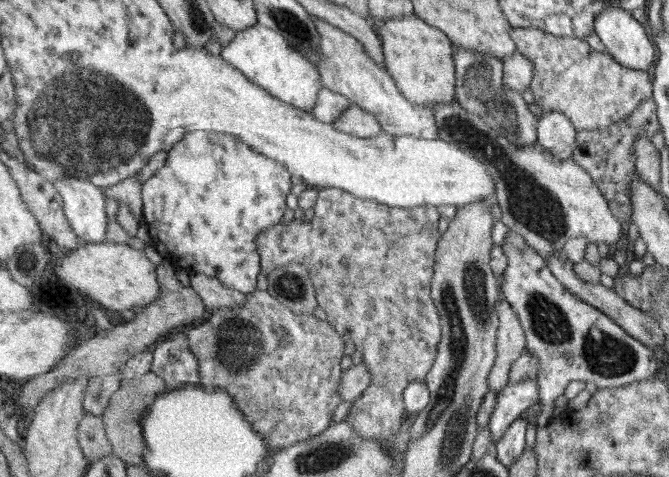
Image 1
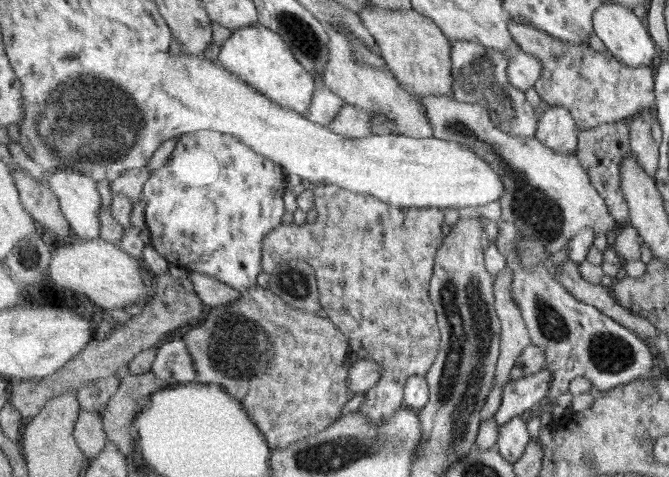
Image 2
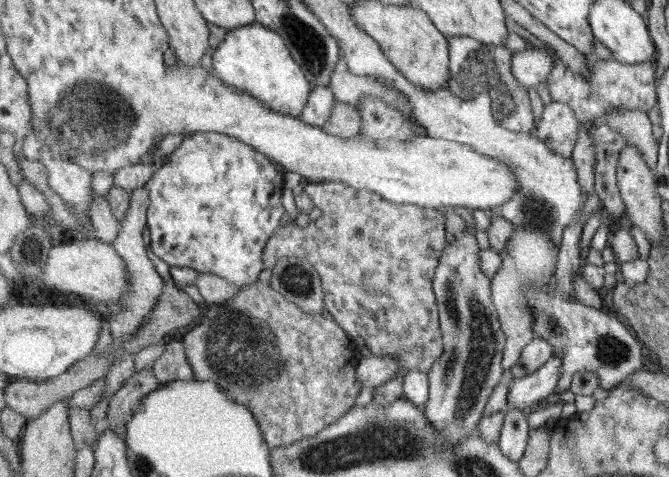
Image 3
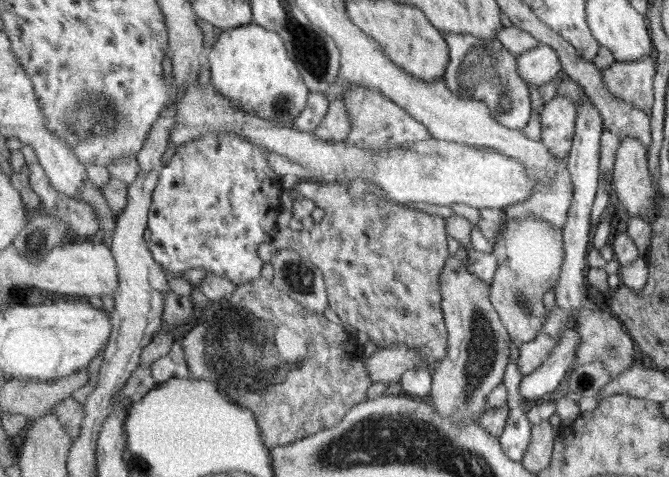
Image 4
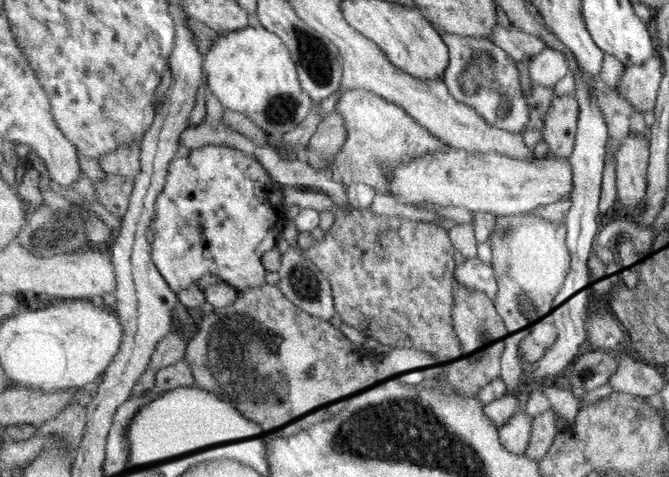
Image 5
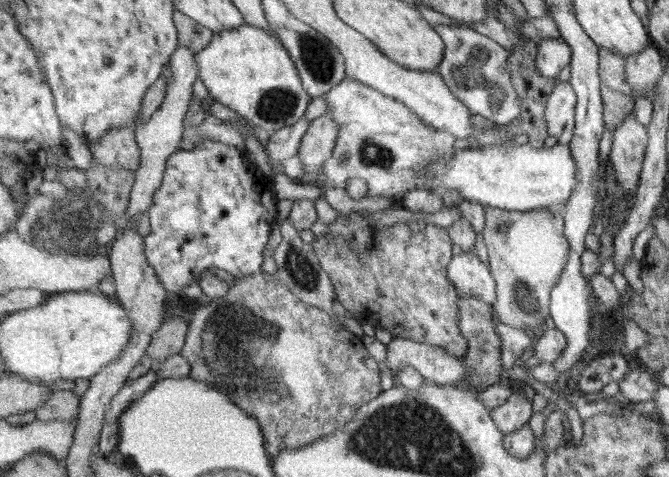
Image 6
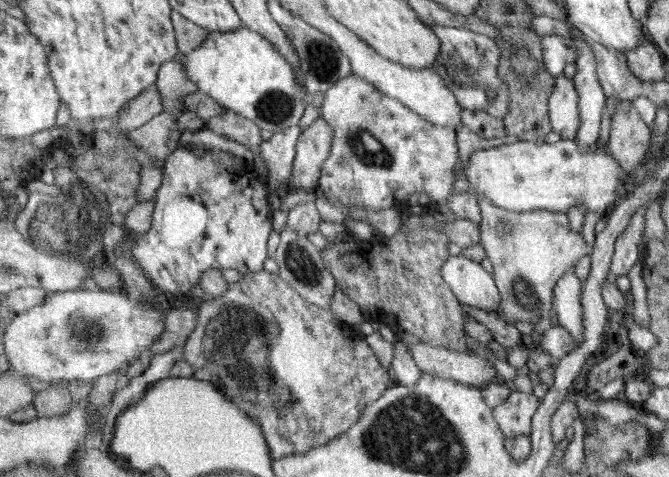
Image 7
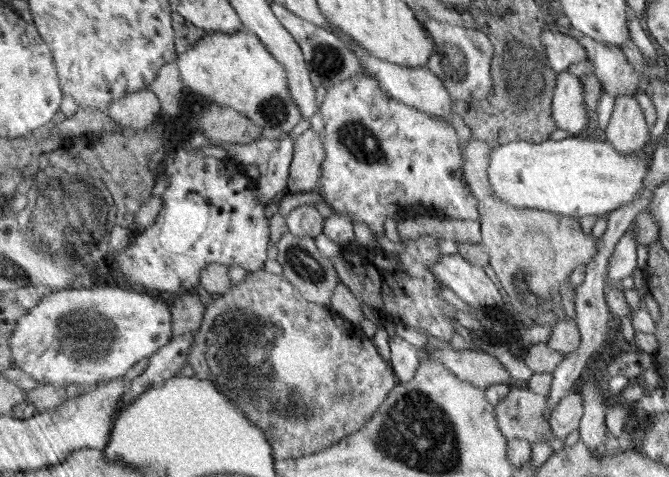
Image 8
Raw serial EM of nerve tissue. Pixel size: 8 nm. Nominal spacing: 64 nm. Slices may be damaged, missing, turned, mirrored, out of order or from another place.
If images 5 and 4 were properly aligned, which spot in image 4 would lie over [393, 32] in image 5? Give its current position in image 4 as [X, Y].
[391, 29]

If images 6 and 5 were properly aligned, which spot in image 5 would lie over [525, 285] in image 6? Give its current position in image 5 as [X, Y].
[528, 292]

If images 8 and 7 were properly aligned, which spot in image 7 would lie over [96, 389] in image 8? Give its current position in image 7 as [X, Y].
[96, 389]

